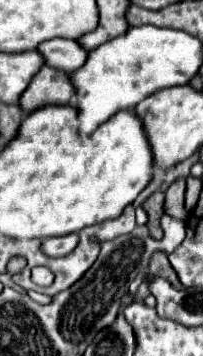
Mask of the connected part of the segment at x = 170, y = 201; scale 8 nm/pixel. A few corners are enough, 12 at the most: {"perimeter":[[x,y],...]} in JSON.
{"perimeter":[[179,177],[165,191],[165,213],[185,219],[185,179]]}

